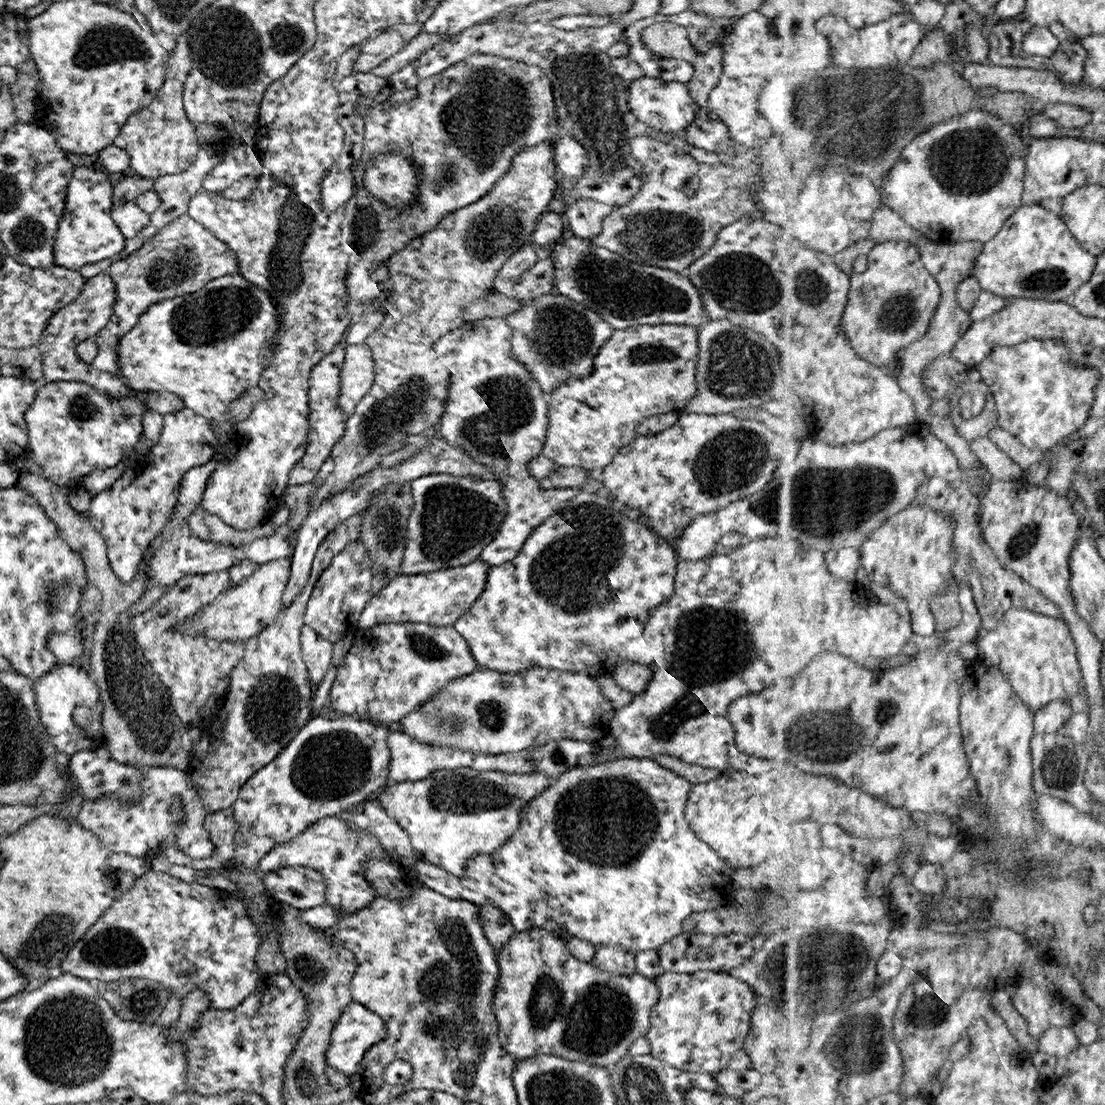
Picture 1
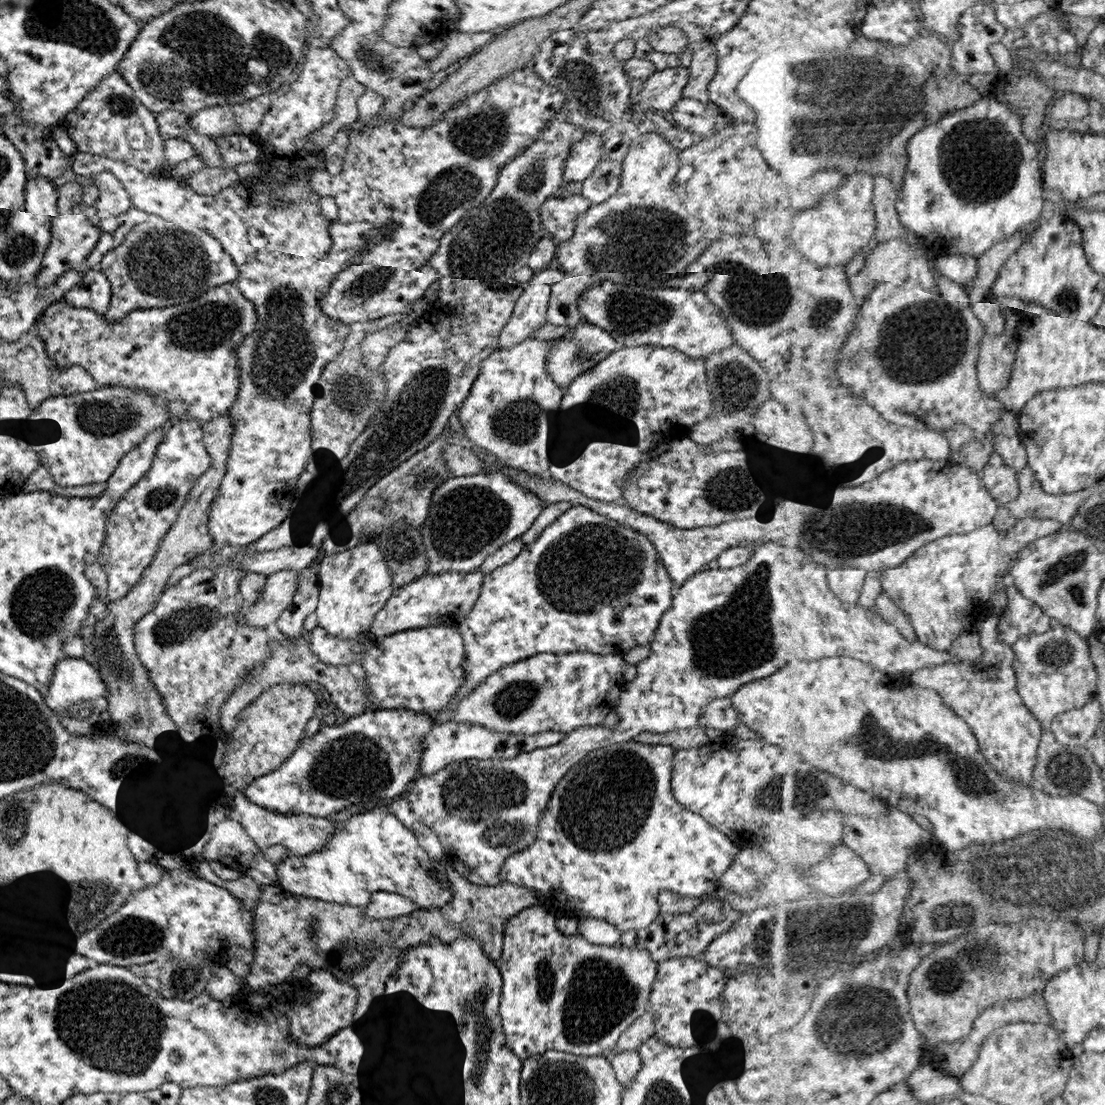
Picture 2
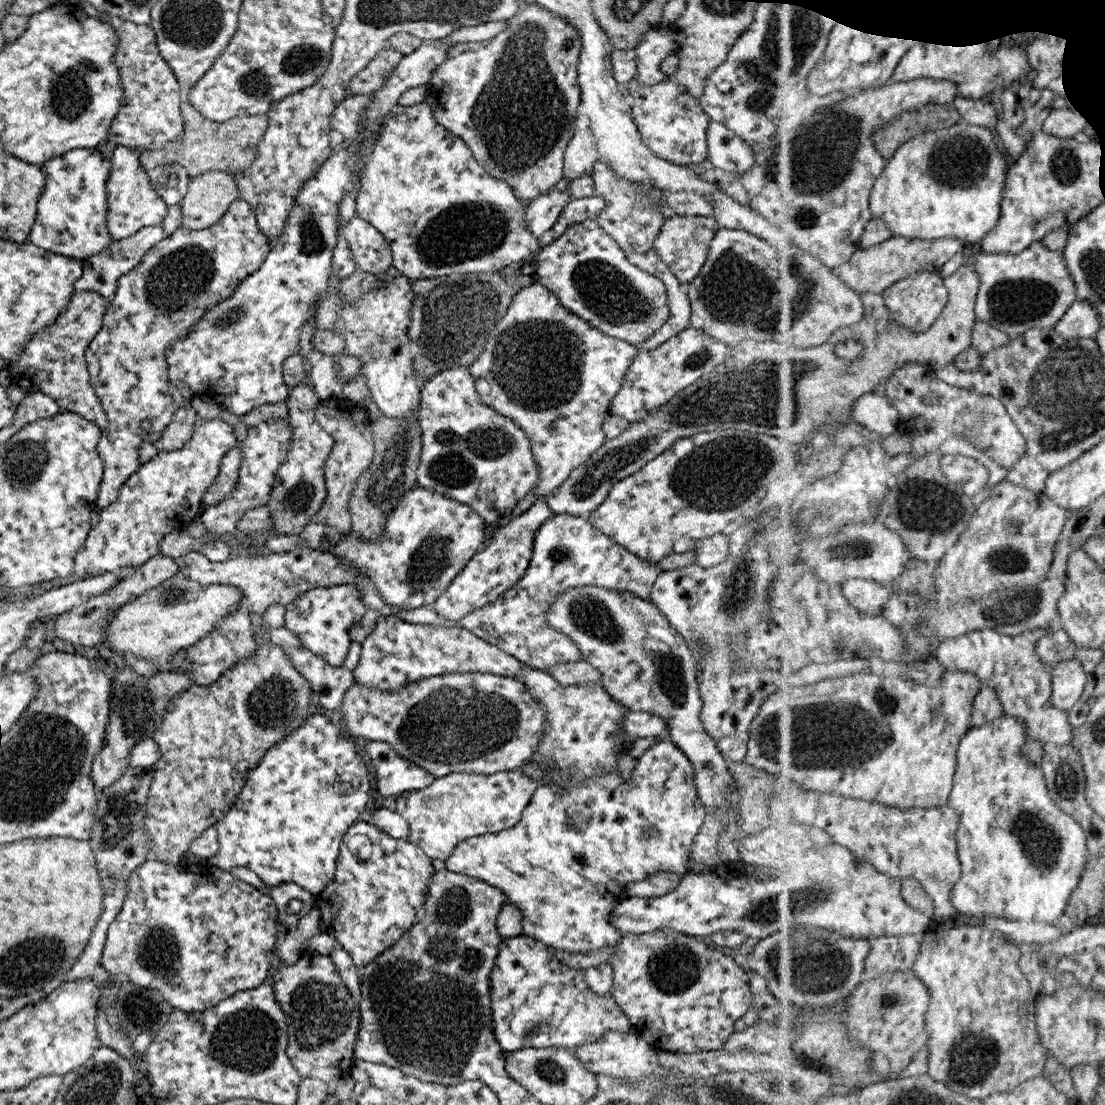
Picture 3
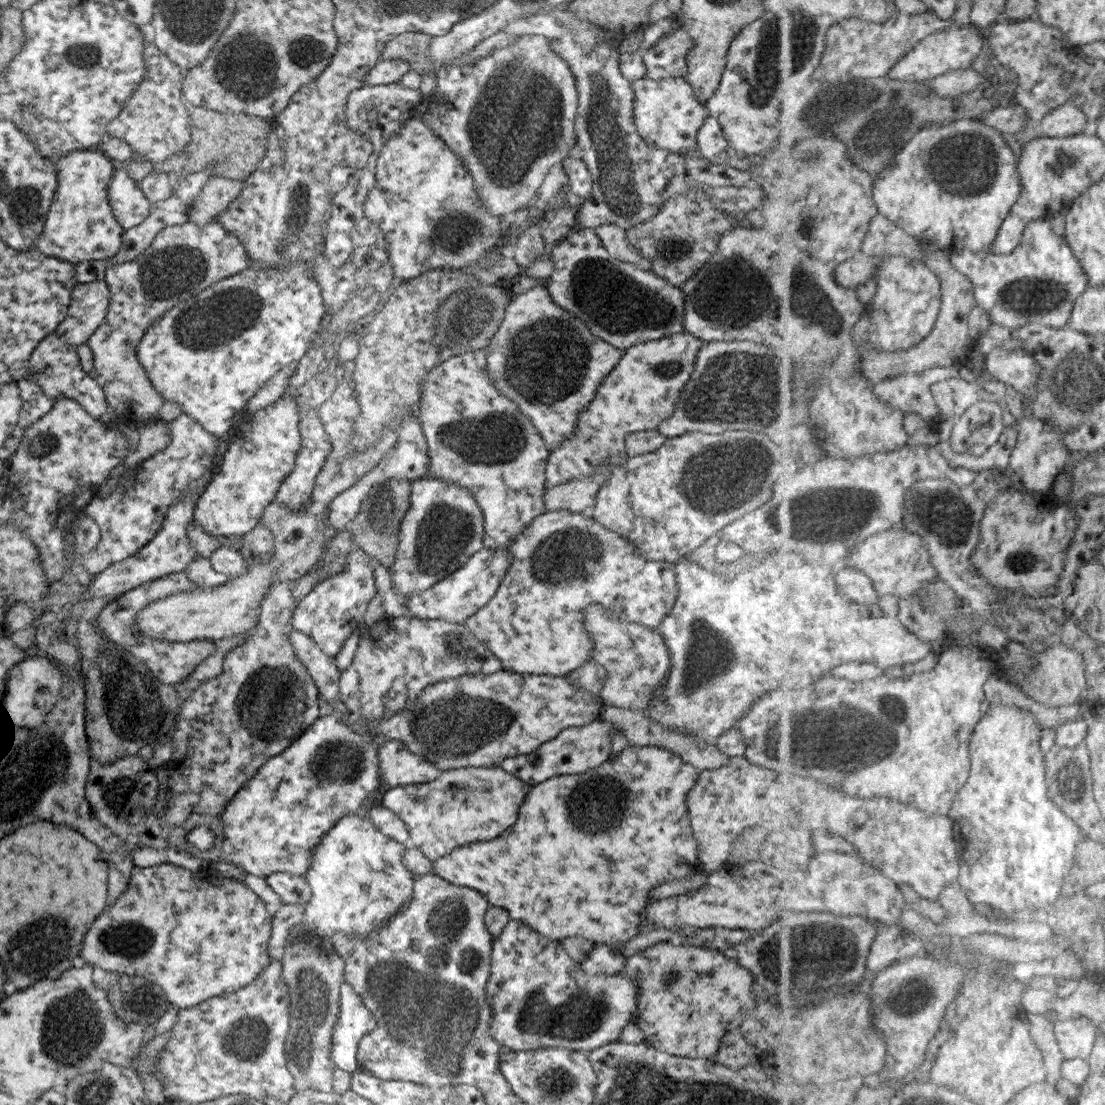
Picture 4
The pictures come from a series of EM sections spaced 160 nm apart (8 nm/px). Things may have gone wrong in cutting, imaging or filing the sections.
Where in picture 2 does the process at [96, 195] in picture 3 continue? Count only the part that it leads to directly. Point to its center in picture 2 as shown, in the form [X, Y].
[72, 236]

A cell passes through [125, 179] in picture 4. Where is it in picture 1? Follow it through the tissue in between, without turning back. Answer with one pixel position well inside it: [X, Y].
[130, 219]

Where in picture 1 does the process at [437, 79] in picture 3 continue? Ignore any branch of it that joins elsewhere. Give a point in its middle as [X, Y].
[469, 120]

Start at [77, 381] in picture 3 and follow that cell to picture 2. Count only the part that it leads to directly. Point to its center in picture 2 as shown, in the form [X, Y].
[94, 292]

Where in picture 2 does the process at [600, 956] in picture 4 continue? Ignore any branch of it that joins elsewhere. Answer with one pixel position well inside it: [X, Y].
[596, 932]

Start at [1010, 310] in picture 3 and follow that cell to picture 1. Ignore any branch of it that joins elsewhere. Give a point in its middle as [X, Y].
[1033, 257]

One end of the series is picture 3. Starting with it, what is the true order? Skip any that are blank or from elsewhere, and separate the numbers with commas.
3, 4, 1, 2

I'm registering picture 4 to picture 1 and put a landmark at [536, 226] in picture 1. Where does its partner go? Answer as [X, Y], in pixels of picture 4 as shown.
[546, 239]

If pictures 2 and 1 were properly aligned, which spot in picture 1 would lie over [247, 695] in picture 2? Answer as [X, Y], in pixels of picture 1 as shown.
[241, 696]

